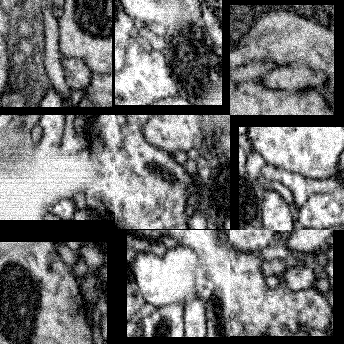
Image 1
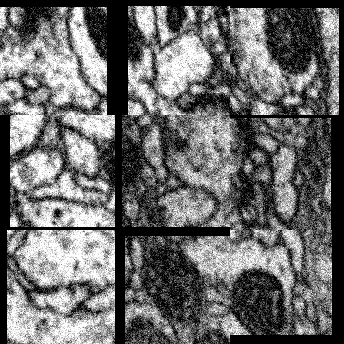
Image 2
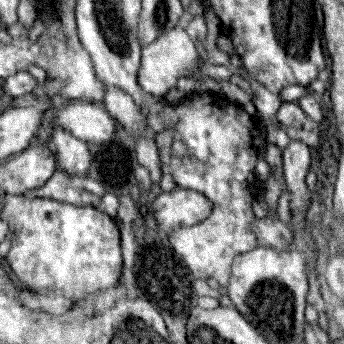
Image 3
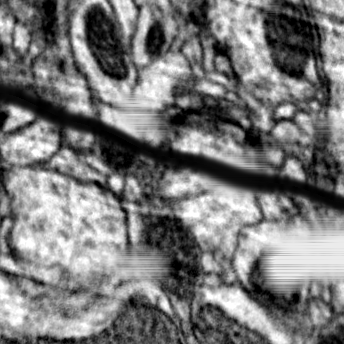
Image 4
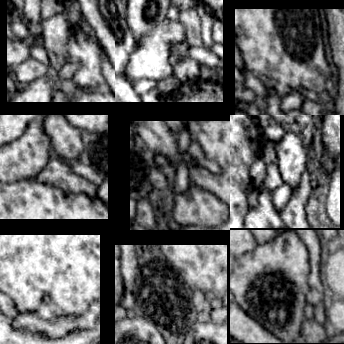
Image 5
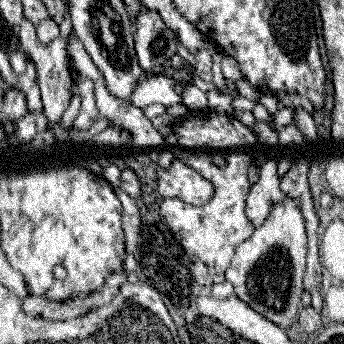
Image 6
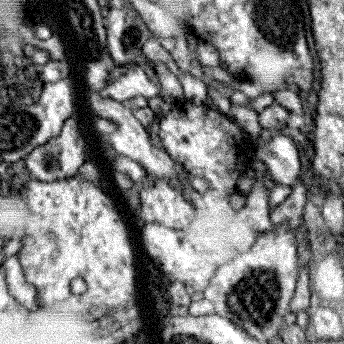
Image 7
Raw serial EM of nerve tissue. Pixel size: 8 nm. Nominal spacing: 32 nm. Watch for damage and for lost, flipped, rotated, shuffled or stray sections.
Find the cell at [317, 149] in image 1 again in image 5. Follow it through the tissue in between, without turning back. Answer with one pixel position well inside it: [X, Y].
[36, 251]

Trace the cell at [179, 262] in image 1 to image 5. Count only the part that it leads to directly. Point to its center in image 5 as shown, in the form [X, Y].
[150, 62]

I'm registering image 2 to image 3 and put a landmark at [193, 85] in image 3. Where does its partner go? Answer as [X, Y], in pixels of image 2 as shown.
[206, 90]

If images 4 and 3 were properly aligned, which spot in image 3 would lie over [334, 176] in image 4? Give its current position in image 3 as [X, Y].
[338, 157]

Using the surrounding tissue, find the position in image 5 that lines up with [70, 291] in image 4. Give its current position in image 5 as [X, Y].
[50, 313]

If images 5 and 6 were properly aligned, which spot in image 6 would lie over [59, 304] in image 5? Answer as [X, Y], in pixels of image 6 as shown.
[73, 278]

